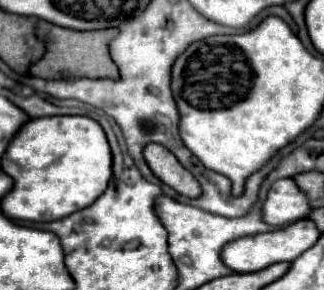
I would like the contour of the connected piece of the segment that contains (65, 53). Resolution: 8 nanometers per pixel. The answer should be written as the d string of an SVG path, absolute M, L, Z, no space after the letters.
M39 21L37 27L39 39L45 41L47 51L43 59L31 65L29 75L41 77L41 79L79 79L79 77L89 77L89 79L119 79L119 69L113 63L109 55L109 43L119 35L117 29L101 29L101 31L73 31L73 29L63 29L57 25L51 25L47 21Z

